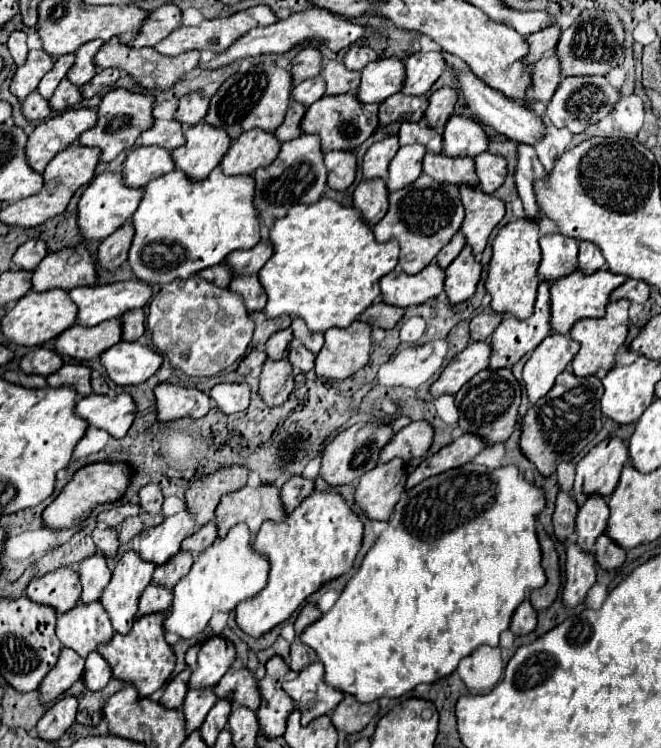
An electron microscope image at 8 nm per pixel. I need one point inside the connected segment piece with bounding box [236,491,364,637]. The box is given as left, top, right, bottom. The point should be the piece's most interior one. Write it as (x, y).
(318, 541)

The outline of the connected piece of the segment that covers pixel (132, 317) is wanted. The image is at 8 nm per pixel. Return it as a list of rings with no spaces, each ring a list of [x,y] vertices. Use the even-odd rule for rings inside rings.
[[[132,309],[126,311],[122,317],[122,339],[124,341],[136,341],[144,333],[144,311]]]

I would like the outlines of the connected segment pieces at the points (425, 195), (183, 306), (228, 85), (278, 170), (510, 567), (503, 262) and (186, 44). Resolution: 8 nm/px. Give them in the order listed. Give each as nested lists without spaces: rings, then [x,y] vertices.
[[[420,175],[414,183],[406,185],[404,189],[390,193],[388,203],[388,213],[378,225],[374,225],[372,231],[380,243],[386,243],[390,239],[396,239],[400,243],[398,265],[404,273],[422,271],[452,239],[452,235],[460,229],[460,223],[464,219],[464,207],[460,201],[458,185],[438,183],[428,175]]]
[[[198,275],[162,285],[150,303],[146,321],[154,347],[188,377],[212,377],[228,369],[244,357],[254,333],[242,297],[202,281]]]
[[[272,63],[250,65],[248,69],[230,75],[218,87],[218,91],[210,97],[210,109],[204,117],[204,121],[208,125],[224,129],[232,141],[236,137],[240,137],[244,131],[250,131],[254,127],[268,129],[268,133],[270,133],[284,119],[284,113],[290,103],[290,91],[292,91],[292,79],[286,69],[274,67]]]
[[[302,133],[300,137],[282,143],[278,157],[268,167],[260,167],[254,173],[254,181],[256,181],[254,207],[258,213],[284,217],[290,205],[316,203],[326,187],[326,167],[324,167],[324,155],[320,149],[320,139],[316,135]]]
[[[466,463],[462,467],[434,475],[434,477],[422,481],[420,485],[408,489],[402,495],[402,499],[396,503],[394,513],[388,519],[388,529],[380,533],[374,547],[366,553],[358,573],[346,583],[344,591],[338,597],[338,601],[334,603],[334,607],[328,613],[324,613],[318,621],[308,625],[304,629],[304,633],[300,635],[302,643],[310,645],[316,651],[318,659],[324,663],[326,683],[344,691],[344,693],[354,695],[360,703],[370,703],[370,701],[376,701],[384,695],[400,697],[420,683],[434,683],[436,679],[450,675],[458,667],[460,659],[470,655],[476,647],[480,647],[480,645],[498,647],[500,633],[510,627],[514,609],[526,599],[526,595],[530,591],[534,591],[546,583],[546,573],[542,569],[542,551],[538,547],[538,535],[536,535],[538,515],[544,511],[544,507],[546,507],[544,489],[538,487],[536,483],[524,479],[514,465],[488,469],[486,465]]]
[[[522,217],[500,229],[492,243],[492,259],[488,263],[488,279],[486,289],[492,295],[492,309],[498,313],[512,313],[518,319],[526,319],[532,315],[536,291],[538,291],[538,265],[540,265],[540,247],[538,247],[540,231],[538,219]]]
[[[258,5],[258,7],[250,7],[246,11],[238,11],[230,17],[216,17],[216,19],[204,19],[200,25],[196,27],[178,27],[174,33],[170,33],[164,41],[160,41],[154,49],[162,55],[168,57],[176,57],[180,53],[186,53],[190,49],[210,49],[210,51],[224,51],[226,47],[230,47],[238,37],[242,37],[244,33],[248,33],[254,27],[264,27],[264,25],[274,25],[278,21],[278,17],[270,11],[268,5]]]

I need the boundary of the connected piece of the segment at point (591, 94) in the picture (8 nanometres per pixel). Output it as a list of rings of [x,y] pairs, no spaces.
[[[588,75],[588,77],[564,77],[558,85],[554,97],[546,105],[544,117],[552,121],[554,127],[566,127],[572,133],[582,133],[588,123],[598,123],[604,119],[612,105],[616,105],[618,93],[616,89],[602,77],[602,75]]]

